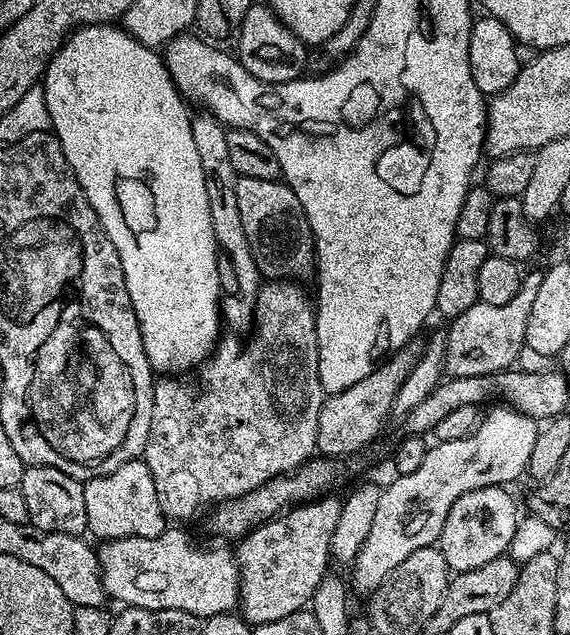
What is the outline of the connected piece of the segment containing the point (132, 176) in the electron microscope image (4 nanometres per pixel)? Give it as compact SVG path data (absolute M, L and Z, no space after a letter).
M117 24L84 25L75 29L50 58L41 87L44 91L44 99L48 103L50 129L58 138L60 147L64 147L64 159L68 159L68 167L72 167L88 203L92 203L92 211L96 211L108 239L112 239L112 247L116 247L116 255L120 255L120 267L124 267L124 283L128 287L128 295L132 299L132 307L140 323L144 351L150 360L151 369L158 375L182 375L186 365L201 366L202 362L213 353L214 346L220 340L218 325L220 326L220 298L223 296L223 291L218 278L218 244L212 231L212 215L208 211L204 167L200 167L196 139L192 139L190 126L192 113L186 110L187 102L174 86L174 80L170 78L170 72L166 69L165 60L155 50L140 43L131 33L126 32L125 28Z

